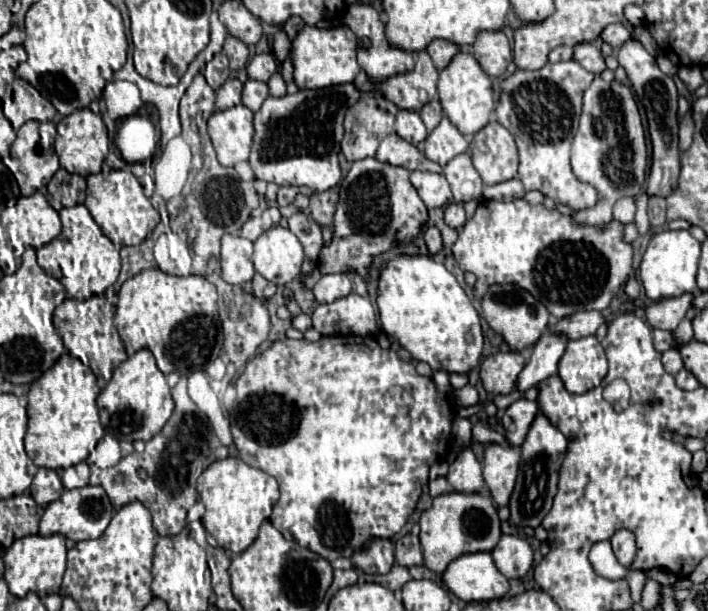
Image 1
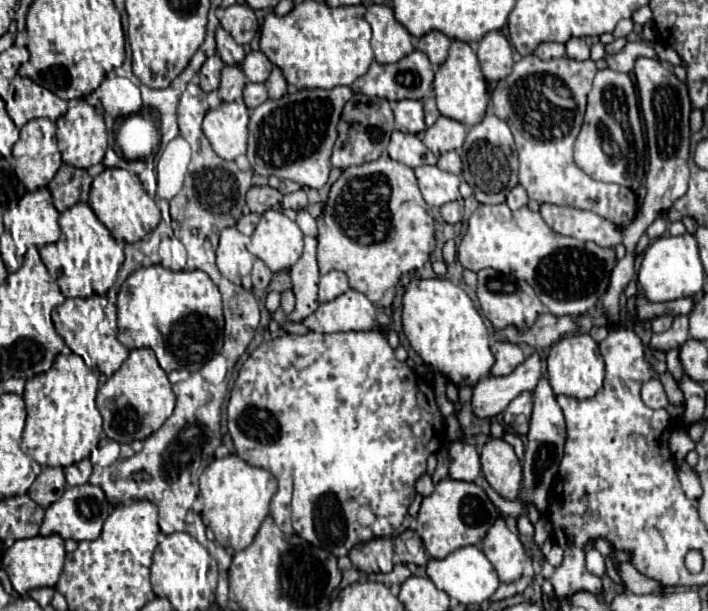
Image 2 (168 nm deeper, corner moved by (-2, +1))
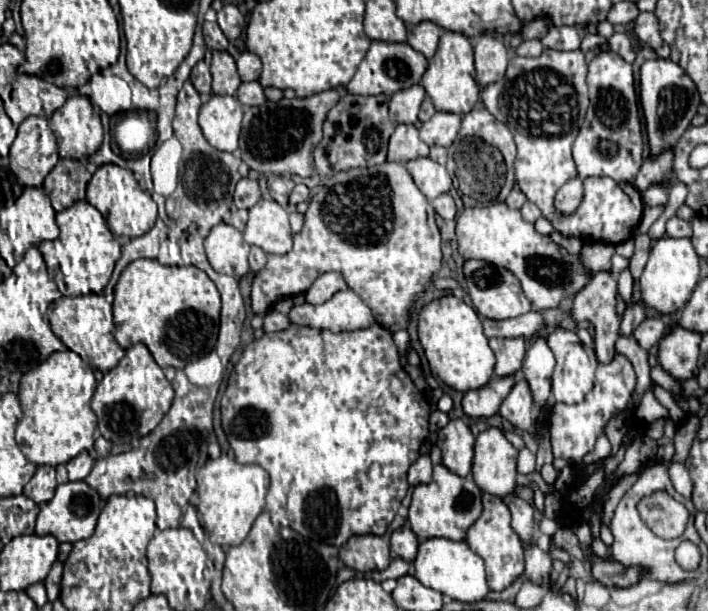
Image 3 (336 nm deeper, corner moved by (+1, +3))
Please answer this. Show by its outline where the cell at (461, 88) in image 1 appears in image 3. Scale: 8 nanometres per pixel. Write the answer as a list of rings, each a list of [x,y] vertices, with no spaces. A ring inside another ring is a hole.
[[[456,31],[442,33],[438,49],[436,49],[434,57],[430,59],[426,73],[422,75],[422,87],[426,89],[428,97],[432,99],[434,107],[438,111],[464,115],[466,111],[470,111],[476,105],[476,101],[480,99],[480,87],[476,83],[472,45],[466,35],[456,33]]]

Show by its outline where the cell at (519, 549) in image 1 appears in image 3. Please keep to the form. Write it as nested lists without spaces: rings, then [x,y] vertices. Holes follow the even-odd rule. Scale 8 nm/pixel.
[[[484,493],[482,505],[484,505],[482,515],[476,519],[476,523],[466,533],[466,543],[476,555],[484,559],[486,581],[488,581],[490,591],[502,591],[524,573],[524,547],[522,547],[520,537],[510,527],[510,511],[506,503],[500,497]]]

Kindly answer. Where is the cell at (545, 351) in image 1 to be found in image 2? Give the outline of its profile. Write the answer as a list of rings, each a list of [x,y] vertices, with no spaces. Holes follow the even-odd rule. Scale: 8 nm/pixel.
[[[539,351],[529,355],[511,375],[485,377],[473,387],[473,413],[477,417],[495,417],[523,391],[533,391],[545,373],[545,361]]]

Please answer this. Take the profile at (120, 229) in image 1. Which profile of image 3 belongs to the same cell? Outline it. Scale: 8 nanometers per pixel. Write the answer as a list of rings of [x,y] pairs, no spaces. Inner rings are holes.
[[[100,165],[96,169],[92,179],[88,181],[86,201],[104,215],[110,231],[116,237],[140,237],[154,227],[154,221],[158,217],[156,203],[152,201],[150,193],[138,187],[138,181],[134,179],[134,173],[130,169],[122,169],[118,165]]]

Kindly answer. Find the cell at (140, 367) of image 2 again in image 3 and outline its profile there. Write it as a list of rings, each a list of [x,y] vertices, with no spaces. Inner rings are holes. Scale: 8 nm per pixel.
[[[138,343],[126,349],[124,359],[110,369],[104,379],[98,383],[92,395],[92,411],[98,417],[98,431],[104,439],[112,443],[126,443],[134,437],[144,437],[156,429],[160,419],[170,409],[174,399],[174,389],[170,381],[164,377],[164,371],[158,367],[148,347]]]

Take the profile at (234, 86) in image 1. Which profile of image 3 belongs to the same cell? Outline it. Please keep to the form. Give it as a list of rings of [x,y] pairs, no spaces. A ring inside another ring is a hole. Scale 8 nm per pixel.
[[[214,51],[210,61],[212,71],[212,93],[214,95],[234,95],[240,87],[240,75],[236,71],[234,57],[228,51]]]

